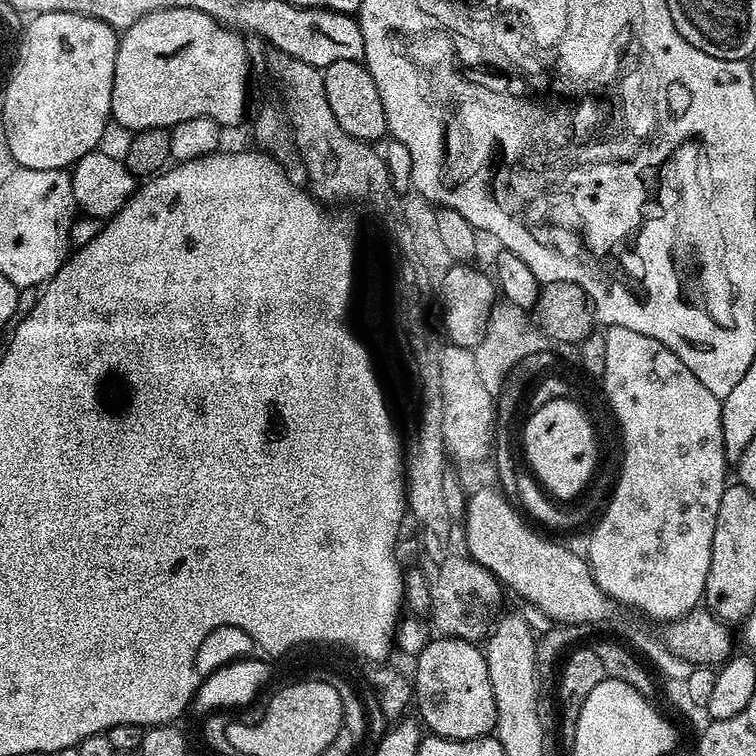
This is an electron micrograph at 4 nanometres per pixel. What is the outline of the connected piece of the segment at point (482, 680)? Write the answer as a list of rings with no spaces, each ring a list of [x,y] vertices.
[[[429,639],[415,657],[414,708],[420,711],[419,719],[423,727],[431,735],[441,736],[447,740],[477,740],[480,736],[489,735],[496,727],[496,707],[494,690],[490,690],[488,663],[483,651],[469,640],[435,639]]]

